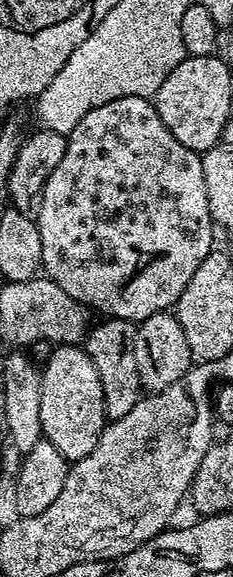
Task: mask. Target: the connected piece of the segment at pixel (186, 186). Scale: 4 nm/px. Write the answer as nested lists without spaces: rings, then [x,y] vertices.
[[[119,97],[115,101],[107,101],[91,109],[81,118],[79,125],[75,125],[75,129],[69,131],[65,140],[63,159],[59,161],[59,165],[55,165],[51,177],[47,177],[45,182],[35,222],[39,229],[39,241],[43,245],[41,266],[44,274],[52,279],[55,285],[59,285],[63,293],[67,293],[78,303],[89,309],[94,307],[95,310],[102,311],[100,313],[102,316],[114,319],[140,321],[160,311],[169,311],[176,304],[183,289],[187,289],[187,281],[191,281],[191,276],[194,275],[195,269],[199,269],[203,257],[207,257],[215,247],[213,243],[215,224],[209,216],[201,155],[187,149],[187,145],[177,140],[171,129],[163,125],[156,106],[143,97]]]

